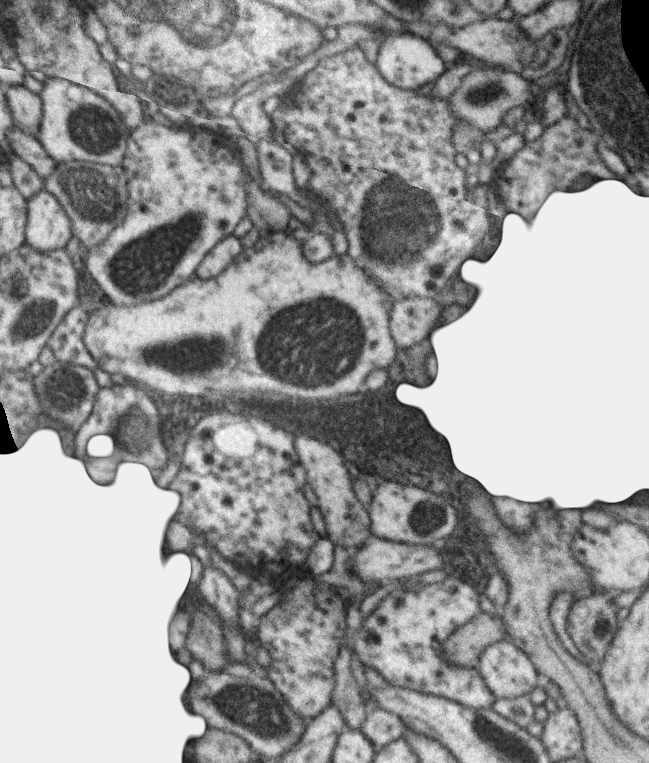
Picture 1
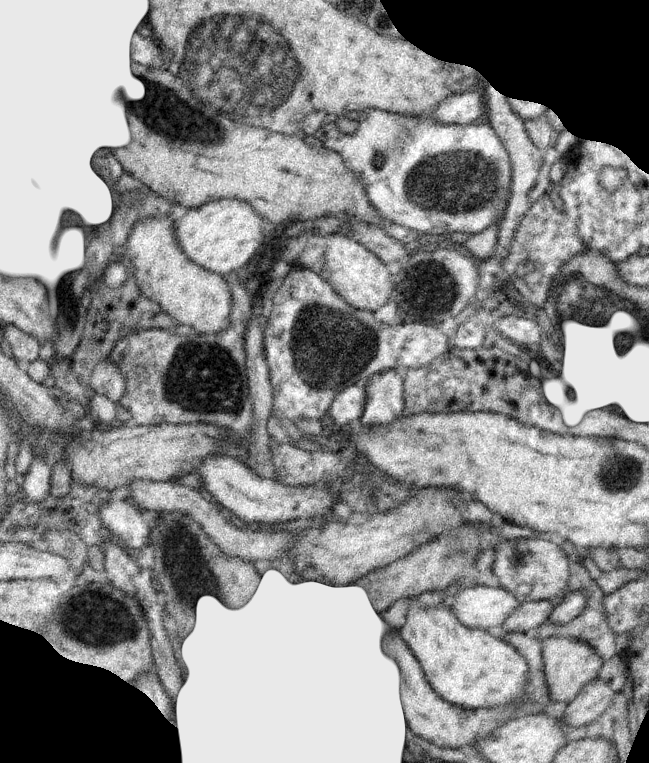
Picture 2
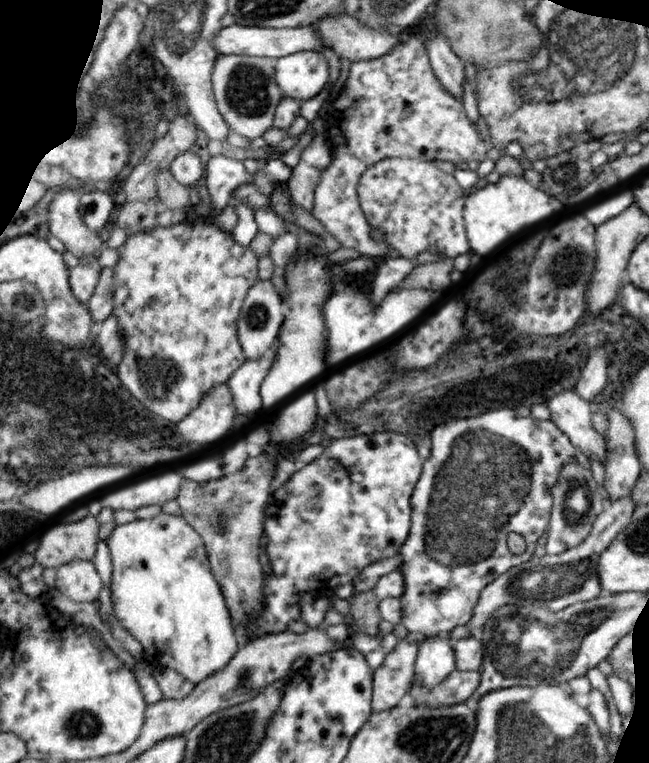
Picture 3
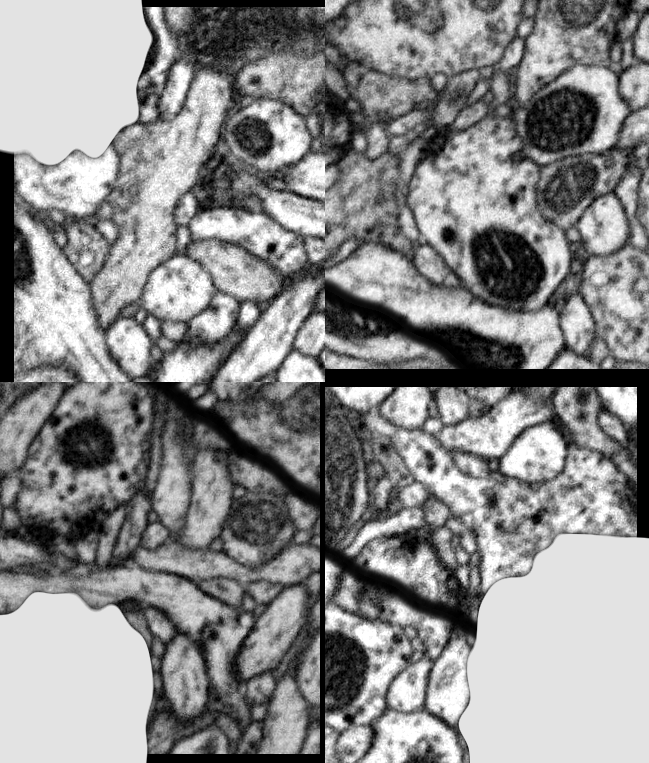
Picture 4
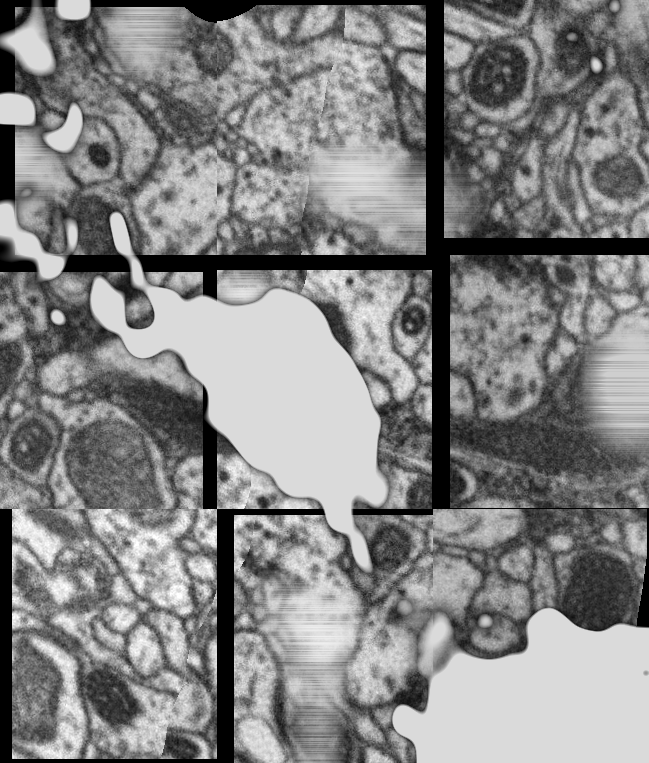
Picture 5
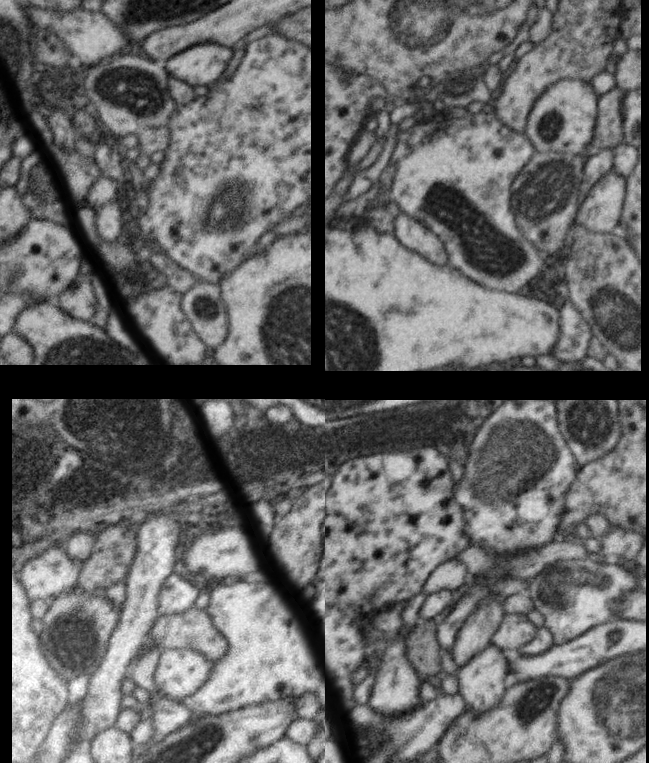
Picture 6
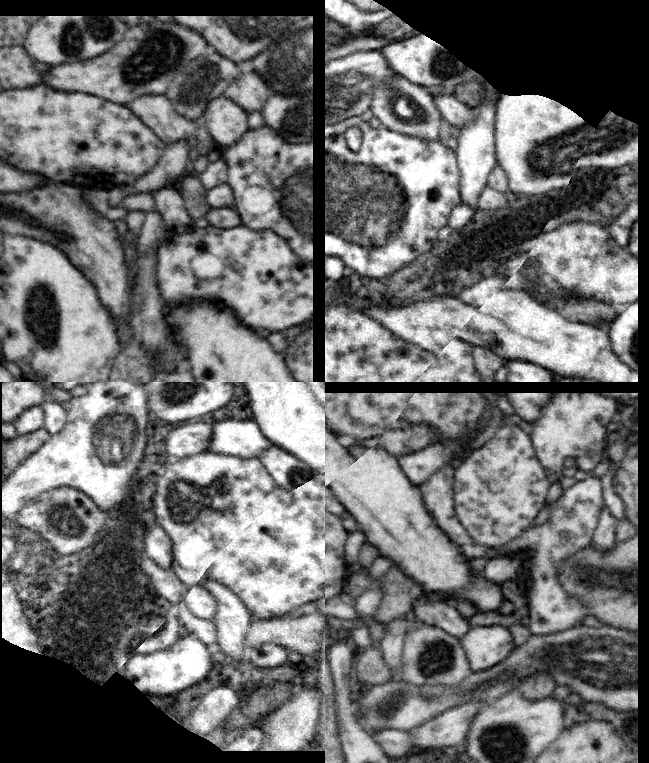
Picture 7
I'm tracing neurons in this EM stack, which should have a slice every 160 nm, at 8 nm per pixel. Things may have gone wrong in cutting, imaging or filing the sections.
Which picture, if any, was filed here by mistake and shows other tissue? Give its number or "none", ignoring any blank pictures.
2

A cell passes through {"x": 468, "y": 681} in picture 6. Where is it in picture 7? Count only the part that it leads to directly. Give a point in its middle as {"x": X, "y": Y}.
{"x": 225, "y": 122}

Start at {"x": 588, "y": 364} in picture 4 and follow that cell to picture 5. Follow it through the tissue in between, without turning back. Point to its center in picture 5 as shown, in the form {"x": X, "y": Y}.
{"x": 30, "y": 447}

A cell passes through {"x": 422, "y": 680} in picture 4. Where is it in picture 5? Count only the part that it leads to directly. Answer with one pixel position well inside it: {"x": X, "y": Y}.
{"x": 599, "y": 316}

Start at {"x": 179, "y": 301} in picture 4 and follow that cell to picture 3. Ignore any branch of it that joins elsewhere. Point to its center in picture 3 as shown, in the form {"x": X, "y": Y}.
{"x": 78, "y": 580}

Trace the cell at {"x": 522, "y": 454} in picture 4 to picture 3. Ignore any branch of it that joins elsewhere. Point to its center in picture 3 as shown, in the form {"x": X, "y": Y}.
{"x": 300, "y": 78}

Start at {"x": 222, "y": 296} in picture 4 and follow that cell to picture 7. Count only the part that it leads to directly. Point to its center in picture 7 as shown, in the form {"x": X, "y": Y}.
{"x": 50, "y": 324}

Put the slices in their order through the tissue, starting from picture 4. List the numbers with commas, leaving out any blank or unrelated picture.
4, 1, 6, 5, 3, 7

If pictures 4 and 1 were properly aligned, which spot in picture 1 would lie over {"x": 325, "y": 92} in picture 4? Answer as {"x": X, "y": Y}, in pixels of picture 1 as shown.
{"x": 307, "y": 93}

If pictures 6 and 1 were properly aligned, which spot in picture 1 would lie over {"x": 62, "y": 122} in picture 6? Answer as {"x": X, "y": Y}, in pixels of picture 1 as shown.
{"x": 543, "y": 128}

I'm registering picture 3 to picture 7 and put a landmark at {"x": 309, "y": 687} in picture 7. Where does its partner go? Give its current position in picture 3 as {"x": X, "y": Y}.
{"x": 103, "y": 148}

